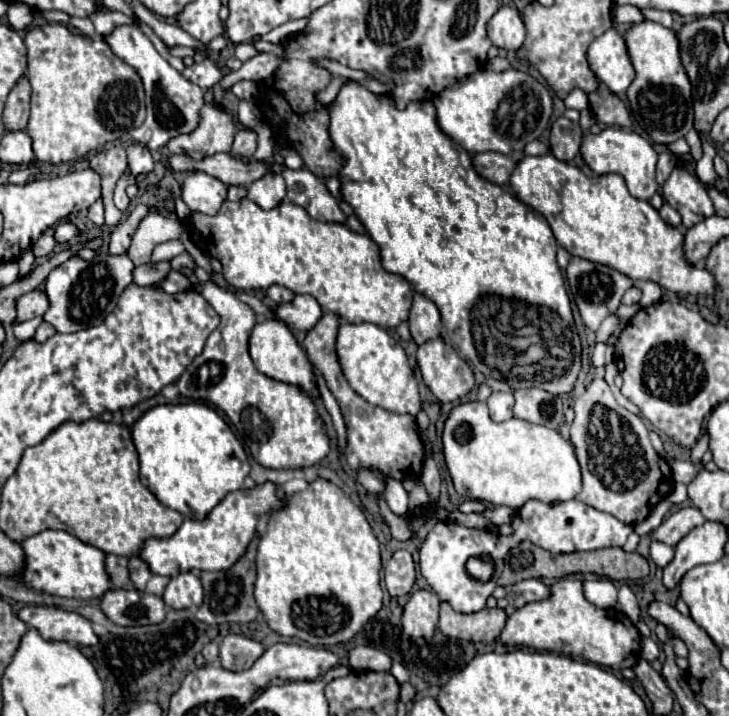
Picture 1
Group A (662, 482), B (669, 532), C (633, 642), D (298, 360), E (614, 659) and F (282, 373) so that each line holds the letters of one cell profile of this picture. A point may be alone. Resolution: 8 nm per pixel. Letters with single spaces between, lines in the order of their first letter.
A
B
C E
D F

